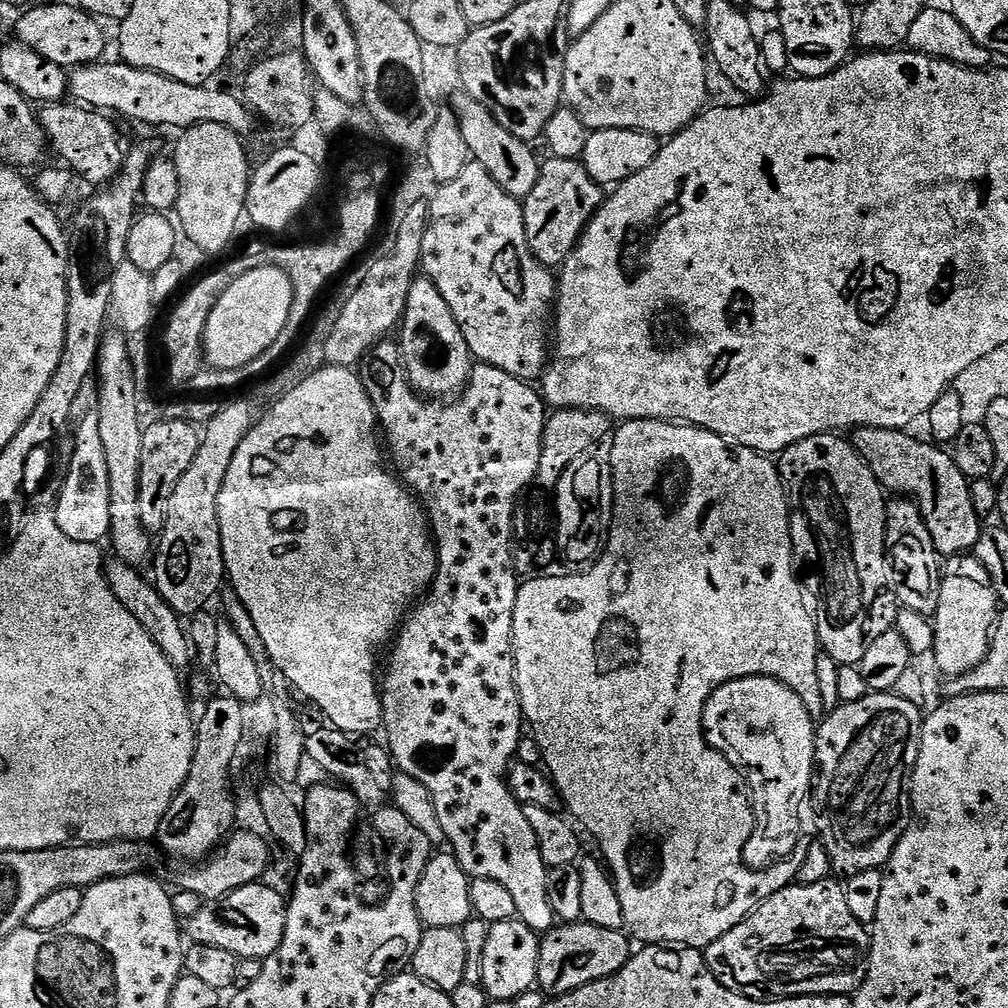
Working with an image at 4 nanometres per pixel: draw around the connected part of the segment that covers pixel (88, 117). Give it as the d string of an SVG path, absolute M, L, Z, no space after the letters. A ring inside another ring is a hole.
M76 102L68 103L45 104L39 109L38 119L51 147L52 144L56 147L57 154L64 159L61 161L83 183L85 180L88 184L96 184L95 186L109 184L118 174L118 170L122 170L126 151L125 145L120 145L120 132L115 124L117 121L109 118L103 111L93 110Z

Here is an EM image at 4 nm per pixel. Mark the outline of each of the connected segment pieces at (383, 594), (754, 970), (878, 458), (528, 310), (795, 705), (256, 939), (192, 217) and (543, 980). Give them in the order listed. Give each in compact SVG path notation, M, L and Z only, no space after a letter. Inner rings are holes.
M323 367L317 372L309 371L285 391L279 397L281 400L255 421L245 440L238 446L218 496L218 526L221 528L227 583L237 592L242 605L253 618L255 629L266 644L274 666L290 680L297 693L300 691L310 703L316 704L317 710L328 719L325 721L337 732L368 736L375 728L377 731L381 727L384 718L384 707L380 704L378 672L376 676L376 655L388 639L388 643L393 639L394 633L401 627L413 605L429 591L431 582L436 577L437 558L435 547L430 543L428 517L420 501L391 471L388 473L384 469L386 456L378 435L376 407L363 379L351 367Z
M829 878L813 884L793 882L780 888L763 904L758 905L745 920L738 922L738 926L734 926L734 930L722 934L722 938L715 940L709 948L703 949L704 961L708 963L708 969L714 974L714 978L718 978L718 982L722 982L722 986L726 986L726 990L734 990L751 1000L771 1000L789 996L848 996L855 993L864 985L864 979L868 973L868 956L872 952L872 938L869 929L860 924L858 918L854 918L854 914L850 914L850 906L846 902L846 894L844 893L844 884L840 882L835 884L834 881L835 879Z
M857 428L850 439L885 493L899 494L916 504L941 557L971 553L982 531L982 519L975 512L969 480L958 470L951 451L908 435L912 434L894 428Z
M469 162L466 170L462 170L462 174L458 174L458 178L454 178L454 182L446 182L439 185L435 190L437 192L431 193L430 196L429 220L425 230L425 237L422 239L420 263L423 275L432 280L439 293L442 294L442 298L446 300L446 305L453 312L454 318L462 330L462 335L466 338L466 345L469 347L472 356L479 363L489 364L498 370L506 370L506 374L517 376L519 380L539 381L544 375L545 368L550 363L550 321L554 316L554 301L558 280L554 275L553 269L539 264L532 256L532 251L526 238L524 209L521 201L515 200L510 194L506 194L506 190L502 190L502 186L498 186L498 182L494 182L494 178L490 178L486 166L475 162Z
M747 676L744 679L724 683L704 704L704 736L712 748L722 753L734 766L745 767L752 772L752 784L756 784L756 796L765 803L768 812L768 832L788 832L792 840L798 839L804 821L802 808L814 786L816 772L816 724L806 710L805 703L784 683L769 676Z
M268 882L242 886L229 896L215 901L211 906L198 910L186 921L186 936L192 944L213 944L230 950L241 960L267 960L282 946L286 934L288 900Z
M196 124L183 129L179 136L174 151L180 183L174 216L179 231L183 235L185 232L202 251L220 252L231 242L240 219L243 221L246 216L250 167L245 141L217 124Z
M587 922L553 926L549 932L543 933L540 942L537 985L541 992L555 998L578 990L590 982L613 976L626 966L634 954L631 943L633 941L621 930L606 930Z

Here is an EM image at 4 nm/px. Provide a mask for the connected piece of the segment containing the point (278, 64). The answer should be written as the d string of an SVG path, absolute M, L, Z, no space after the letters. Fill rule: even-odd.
M303 51L272 55L265 55L264 59L243 77L242 99L263 123L265 120L272 128L281 128L284 132L296 132L299 128L306 127L308 123L311 125L316 115L312 70L308 67Z

